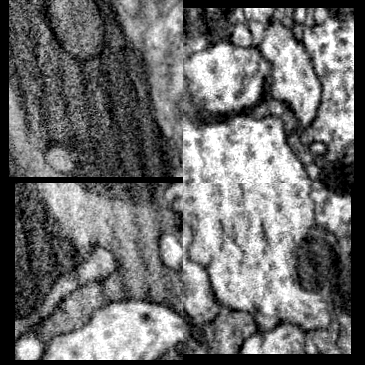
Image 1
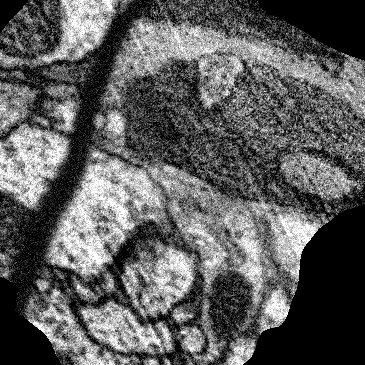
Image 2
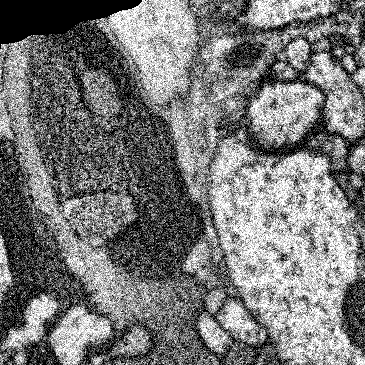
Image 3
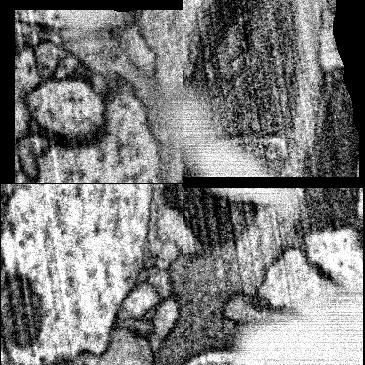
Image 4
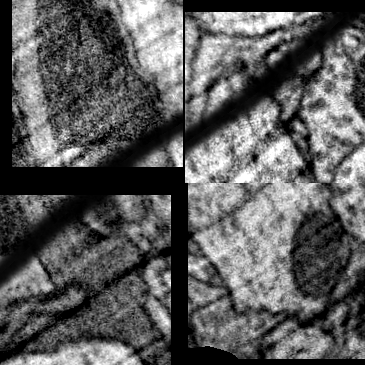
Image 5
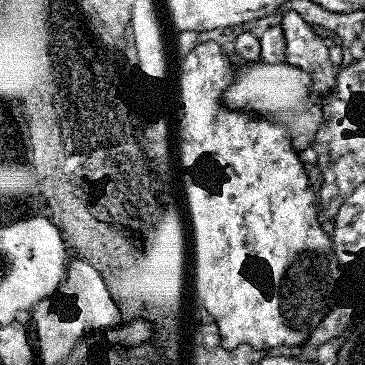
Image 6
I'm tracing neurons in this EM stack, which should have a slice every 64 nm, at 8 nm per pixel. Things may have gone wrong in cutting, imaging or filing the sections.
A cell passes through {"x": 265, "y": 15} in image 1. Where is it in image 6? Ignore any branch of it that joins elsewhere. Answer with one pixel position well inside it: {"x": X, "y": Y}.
{"x": 273, "y": 42}

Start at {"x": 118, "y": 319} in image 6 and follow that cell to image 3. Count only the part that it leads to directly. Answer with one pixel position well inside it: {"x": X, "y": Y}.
{"x": 79, "y": 332}

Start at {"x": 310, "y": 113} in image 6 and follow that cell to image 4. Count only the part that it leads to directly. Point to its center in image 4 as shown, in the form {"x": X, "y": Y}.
{"x": 28, "y": 148}

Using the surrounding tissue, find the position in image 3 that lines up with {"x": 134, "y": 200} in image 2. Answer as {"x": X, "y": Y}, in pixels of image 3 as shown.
{"x": 237, "y": 183}

